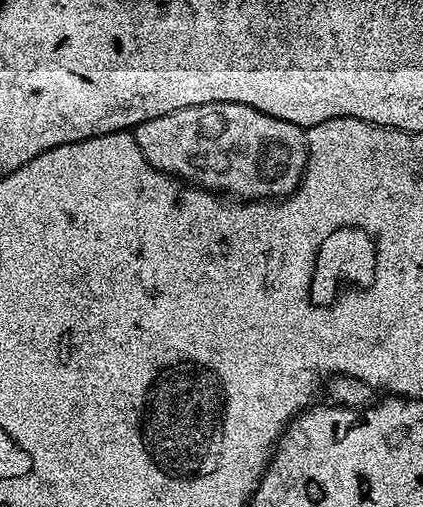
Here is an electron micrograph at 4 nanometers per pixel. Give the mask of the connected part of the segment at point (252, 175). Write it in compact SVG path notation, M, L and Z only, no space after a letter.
M232 101L194 105L149 119L135 126L133 136L147 162L162 173L170 173L181 181L240 201L288 197L298 189L307 166L307 135L302 127L285 119L273 119L273 115L265 115L253 107Z

